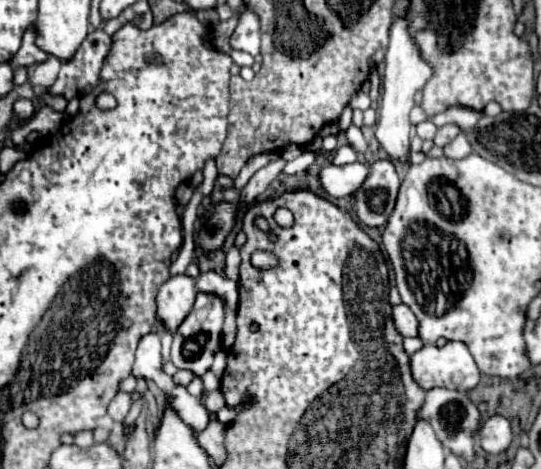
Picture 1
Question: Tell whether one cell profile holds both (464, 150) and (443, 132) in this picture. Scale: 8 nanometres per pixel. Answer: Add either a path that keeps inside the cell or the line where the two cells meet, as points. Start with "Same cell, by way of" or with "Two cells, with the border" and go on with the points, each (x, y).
Two cells, with the border (441, 150), (444, 148), (444, 145), (447, 145), (448, 143), (450, 143), (450, 141), (453, 141), (459, 134), (462, 134), (464, 132)

